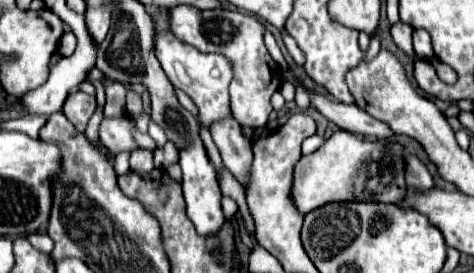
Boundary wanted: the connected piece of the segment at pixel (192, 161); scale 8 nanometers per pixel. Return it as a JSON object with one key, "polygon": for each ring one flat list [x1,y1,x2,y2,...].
{"polygon":[[195,139,189,147,185,147,179,153,179,157,181,157,179,165,183,169,183,195,187,203,187,215,193,221,199,235,203,237,217,235,217,231,221,231,221,223,225,223,223,209,221,209,221,189,219,189,219,183,215,179,215,169,207,157,207,151,201,139]]}

